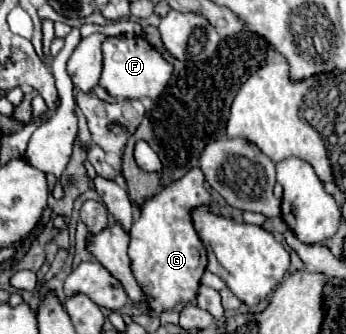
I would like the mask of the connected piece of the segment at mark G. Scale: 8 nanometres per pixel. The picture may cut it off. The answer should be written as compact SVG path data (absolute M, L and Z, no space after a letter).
M192 167L178 181L172 181L152 199L146 199L130 229L128 253L132 259L132 271L142 289L154 299L144 305L152 307L156 313L196 299L200 277L206 269L206 249L192 223L192 209L200 205L206 205L212 213L220 215L218 203L204 189L204 175L200 167Z

